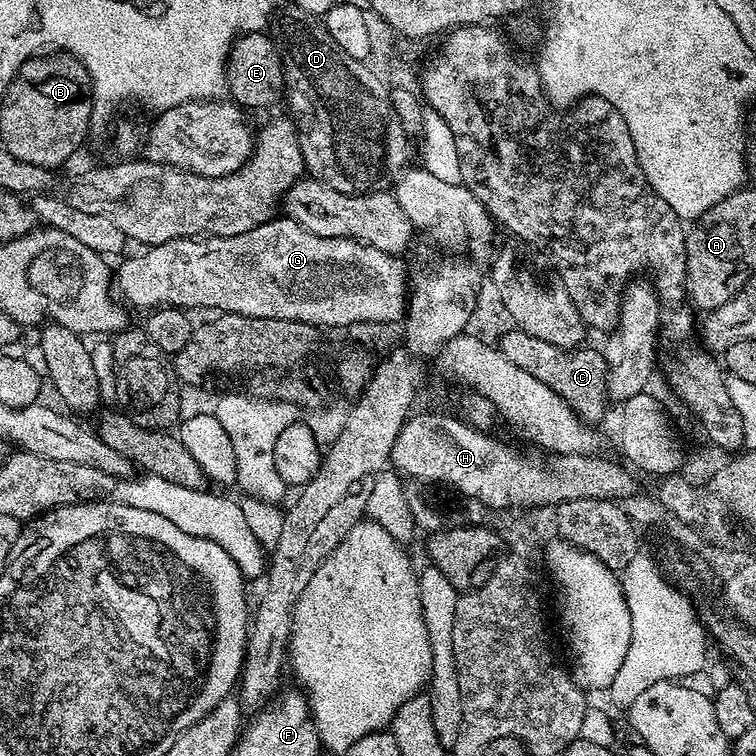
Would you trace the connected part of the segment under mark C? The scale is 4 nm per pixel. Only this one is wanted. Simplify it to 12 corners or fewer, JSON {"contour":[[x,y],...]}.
{"contour":[[522,329],[500,353],[546,382],[589,426],[604,416],[603,351],[550,346]]}

